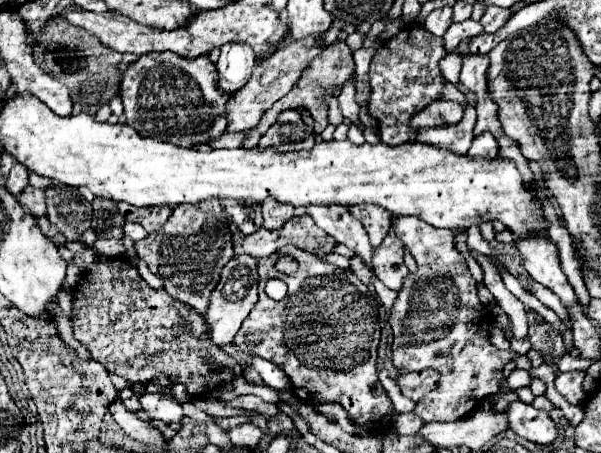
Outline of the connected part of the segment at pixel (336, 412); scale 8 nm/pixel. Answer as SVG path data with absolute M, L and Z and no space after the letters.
M318 404L314 408L318 414L326 416L326 418L332 418L344 432L352 432L356 435L356 428L354 428L354 422L348 422L348 416L344 412L344 408L340 404Z

